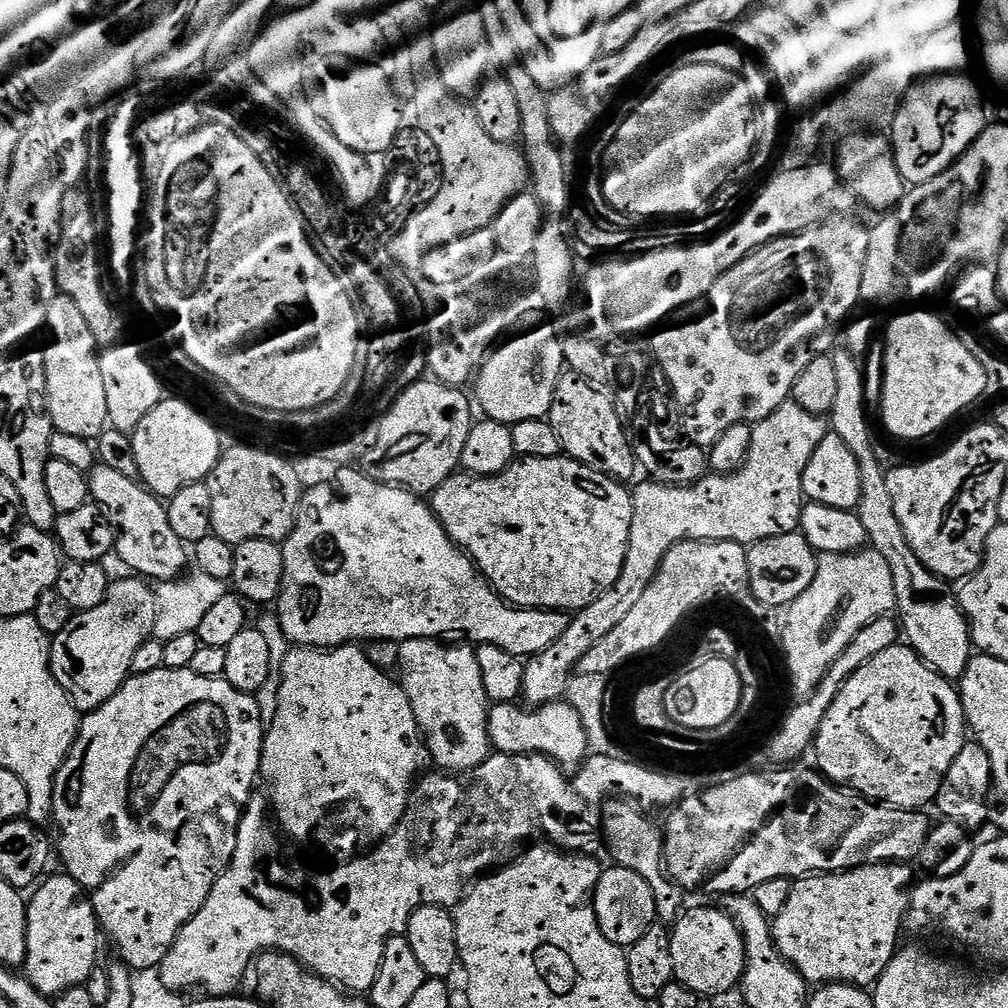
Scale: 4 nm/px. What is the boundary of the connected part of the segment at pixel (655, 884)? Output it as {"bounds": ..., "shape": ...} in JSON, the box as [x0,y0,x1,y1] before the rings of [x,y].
{"bounds":[600,798,685,922],"shape":[[[609,798],[600,809],[602,821],[602,844],[608,847],[612,855],[611,863],[618,868],[634,870],[634,874],[642,874],[650,890],[654,894],[656,915],[661,921],[672,922],[681,915],[685,907],[685,889],[672,880],[671,874],[664,867],[664,834],[659,827],[652,825],[652,820],[641,805],[627,798]]]}

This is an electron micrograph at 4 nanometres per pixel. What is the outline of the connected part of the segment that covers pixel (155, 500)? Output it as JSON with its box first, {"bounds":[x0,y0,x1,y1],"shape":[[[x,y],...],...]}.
{"bounds":[87,463,190,582],"shape":[[[97,463],[92,471],[87,473],[88,494],[91,503],[97,504],[104,512],[104,517],[110,522],[114,530],[116,546],[114,556],[117,556],[128,568],[133,568],[135,575],[140,578],[147,578],[152,582],[163,582],[166,580],[178,580],[185,575],[187,566],[190,564],[190,552],[183,540],[174,534],[174,529],[170,527],[170,518],[165,501],[161,497],[155,496],[153,492],[148,491],[140,480],[131,480],[118,470],[110,470],[110,466]]]}

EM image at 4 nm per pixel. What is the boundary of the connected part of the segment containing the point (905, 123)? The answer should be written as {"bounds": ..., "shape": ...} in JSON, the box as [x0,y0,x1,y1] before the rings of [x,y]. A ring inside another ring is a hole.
{"bounds":[890,74,984,185],"shape":[[[949,74],[921,79],[900,103],[890,139],[898,170],[909,185],[924,184],[942,174],[984,131],[984,104],[979,90],[966,77]]]}

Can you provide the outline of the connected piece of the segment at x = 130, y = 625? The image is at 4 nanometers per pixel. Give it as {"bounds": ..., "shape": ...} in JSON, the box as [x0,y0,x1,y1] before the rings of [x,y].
{"bounds":[48,578,156,714],"shape":[[[140,578],[131,579],[113,579],[106,590],[102,606],[75,613],[66,630],[51,637],[52,649],[48,671],[54,674],[58,686],[62,686],[62,690],[72,699],[77,713],[87,714],[105,704],[124,685],[124,681],[132,672],[132,662],[134,654],[138,654],[138,646],[153,639],[156,631],[156,594],[153,585]]]}

